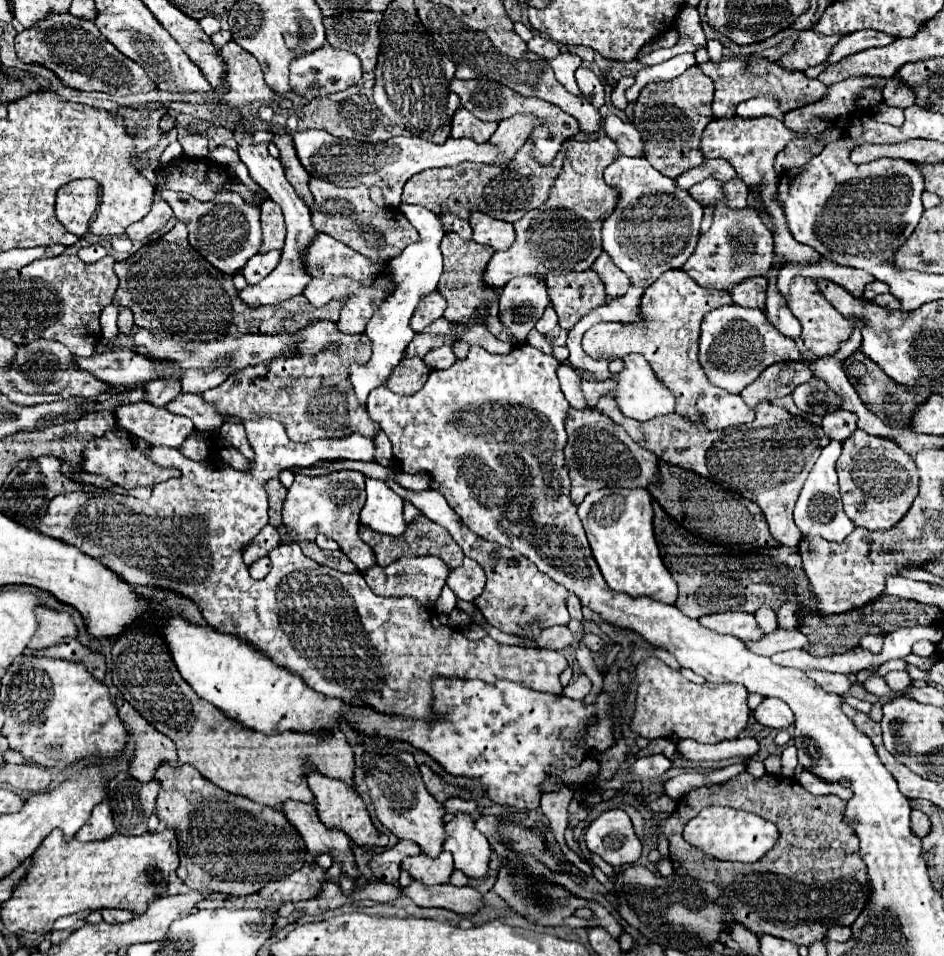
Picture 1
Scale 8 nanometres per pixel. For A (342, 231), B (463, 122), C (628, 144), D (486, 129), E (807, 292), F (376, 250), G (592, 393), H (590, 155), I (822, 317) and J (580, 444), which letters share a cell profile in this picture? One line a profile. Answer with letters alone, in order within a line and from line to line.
A F
B D
C
E I
G
H
J

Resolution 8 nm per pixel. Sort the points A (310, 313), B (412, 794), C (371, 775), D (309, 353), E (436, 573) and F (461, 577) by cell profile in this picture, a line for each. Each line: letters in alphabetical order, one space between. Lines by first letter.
A
B C
D
E
F

